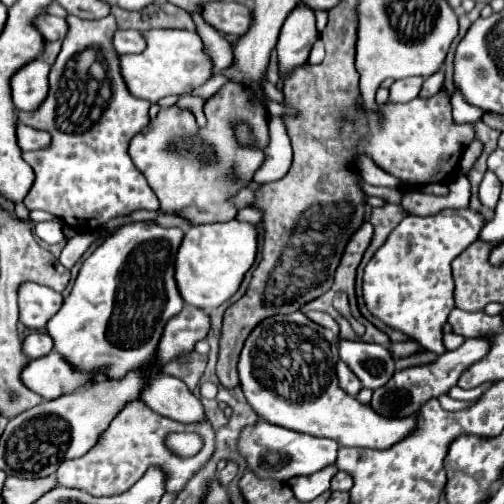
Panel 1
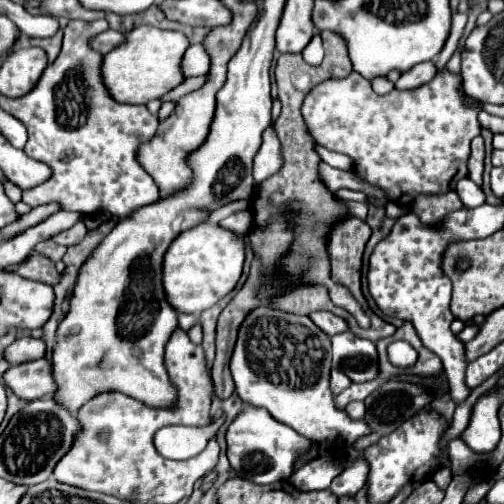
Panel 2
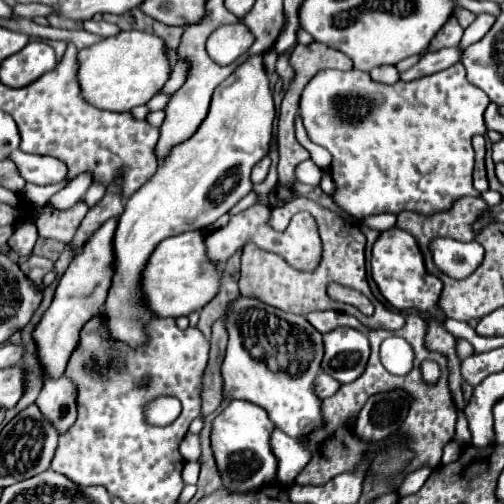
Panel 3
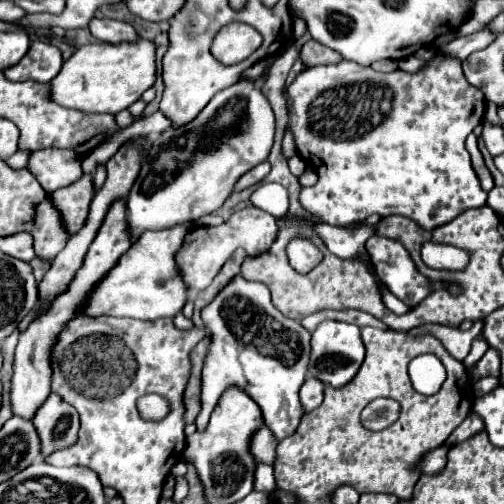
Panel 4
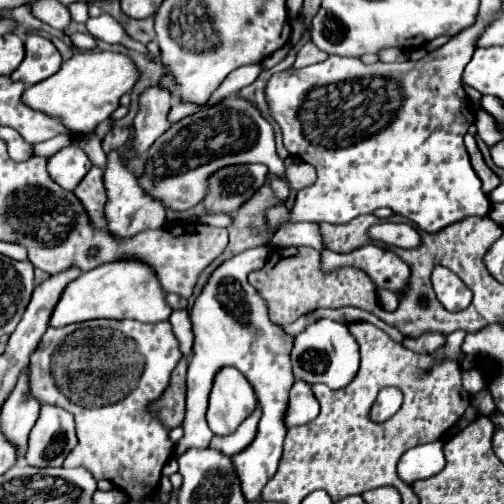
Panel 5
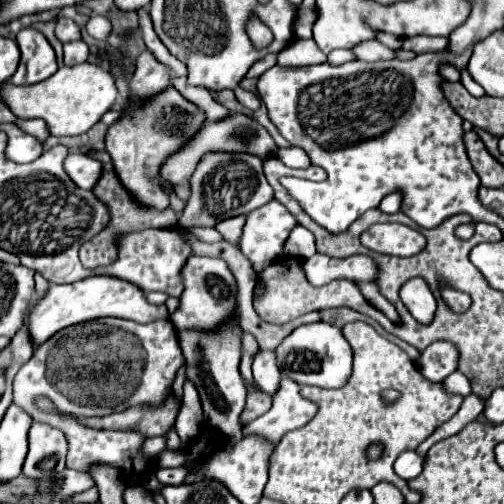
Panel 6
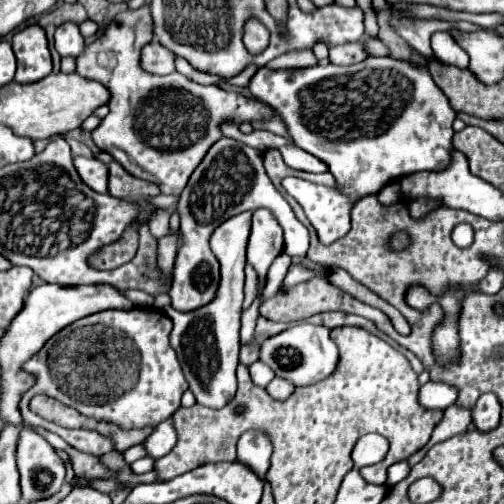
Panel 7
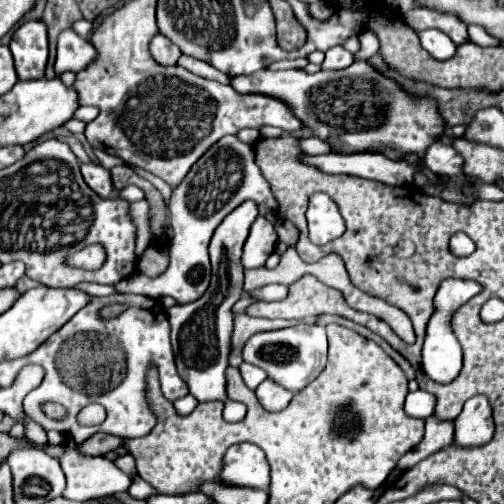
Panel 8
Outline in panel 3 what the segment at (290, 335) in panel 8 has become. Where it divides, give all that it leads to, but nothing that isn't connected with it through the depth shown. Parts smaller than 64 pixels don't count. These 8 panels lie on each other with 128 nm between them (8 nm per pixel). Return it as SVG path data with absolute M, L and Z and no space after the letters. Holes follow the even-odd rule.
M338 326L326 332L322 340L324 340L322 372L330 374L340 384L348 384L364 372L370 356L366 334L348 326Z

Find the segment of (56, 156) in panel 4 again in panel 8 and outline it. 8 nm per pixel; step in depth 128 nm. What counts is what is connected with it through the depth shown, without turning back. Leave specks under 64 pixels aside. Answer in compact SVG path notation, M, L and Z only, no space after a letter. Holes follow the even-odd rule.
M82 164L82 176L84 176L84 182L98 194L98 196L104 196L104 198L110 198L112 192L114 192L114 186L112 186L112 180L110 180L110 172L106 168L102 168L100 164Z

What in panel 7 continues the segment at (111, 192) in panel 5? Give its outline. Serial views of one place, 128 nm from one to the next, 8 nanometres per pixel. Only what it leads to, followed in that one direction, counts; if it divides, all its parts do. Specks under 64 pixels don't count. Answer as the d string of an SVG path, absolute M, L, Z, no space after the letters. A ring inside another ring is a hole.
M148 2L138 10L120 12L108 24L106 32L98 36L90 46L86 46L86 50L76 58L76 72L82 78L96 80L110 90L110 100L108 100L110 112L106 118L100 120L98 128L92 130L94 144L100 150L112 154L114 160L120 162L130 174L158 184L162 194L178 196L184 190L190 174L202 162L204 154L210 150L210 146L222 138L220 126L224 122L234 122L234 124L264 122L276 116L276 112L268 104L256 98L246 98L238 92L222 90L220 86L214 86L214 84L212 86L196 84L186 76L182 76L180 72L174 72L170 76L156 76L146 72L140 66L140 50L144 48L144 44L152 40L152 36L154 36L154 22L150 16Z

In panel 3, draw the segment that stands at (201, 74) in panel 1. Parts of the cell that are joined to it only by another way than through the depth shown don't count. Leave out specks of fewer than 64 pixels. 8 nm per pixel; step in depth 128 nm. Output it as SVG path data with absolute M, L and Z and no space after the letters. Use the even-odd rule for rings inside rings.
M120 32L118 36L100 40L94 46L78 52L78 84L82 98L100 108L112 112L128 112L134 106L146 104L170 78L166 46L164 42L148 32Z

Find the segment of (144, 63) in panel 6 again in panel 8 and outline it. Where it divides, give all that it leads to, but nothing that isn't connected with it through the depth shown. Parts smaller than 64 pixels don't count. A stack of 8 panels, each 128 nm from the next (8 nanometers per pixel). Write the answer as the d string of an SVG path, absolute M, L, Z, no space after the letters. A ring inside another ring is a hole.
M158 34L156 38L152 38L150 42L150 54L162 64L162 66L168 66L168 64L176 64L178 58L180 58L180 48L176 48L176 44L172 44L172 40L168 40L166 36Z

